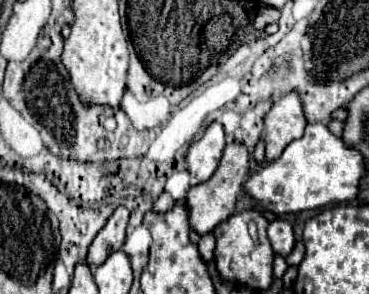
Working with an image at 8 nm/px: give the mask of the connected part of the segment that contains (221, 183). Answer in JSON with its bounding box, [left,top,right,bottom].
[187,142,249,234]

